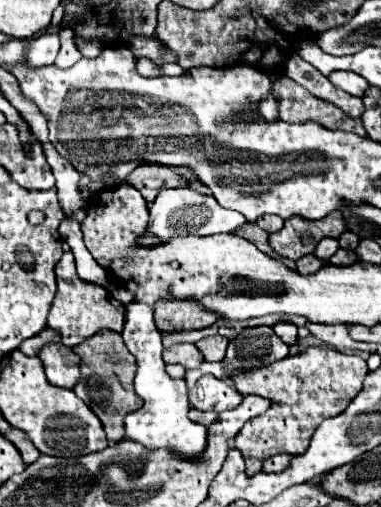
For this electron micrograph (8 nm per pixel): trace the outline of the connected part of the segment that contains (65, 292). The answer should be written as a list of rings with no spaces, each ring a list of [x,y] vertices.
[[[71,251],[63,253],[61,261],[55,265],[55,273],[57,273],[57,293],[55,293],[55,299],[47,317],[47,325],[53,331],[61,333],[63,345],[75,347],[83,339],[97,333],[99,329],[111,329],[111,331],[121,333],[123,321],[125,321],[125,305],[115,301],[113,295],[107,293],[105,287],[89,285],[87,281],[81,281],[81,277],[77,277]]]

